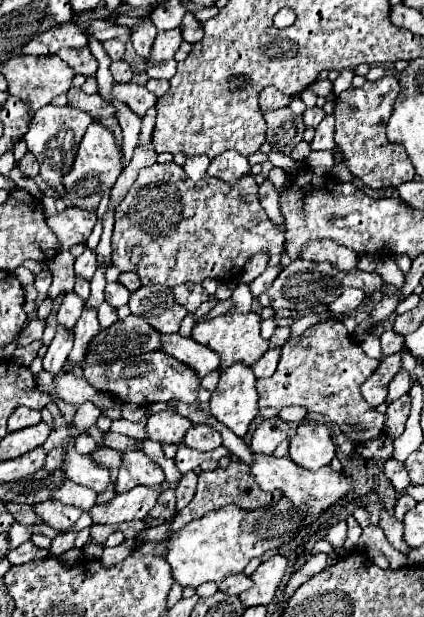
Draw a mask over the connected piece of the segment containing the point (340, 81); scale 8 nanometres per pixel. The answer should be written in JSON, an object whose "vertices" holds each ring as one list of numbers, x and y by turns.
{"vertices":[[351,68,341,70,341,72,339,72,339,78,333,82,333,92,335,92,335,94,341,94,343,90,347,90,347,88,351,86,353,76,355,76,355,72,353,72]]}

